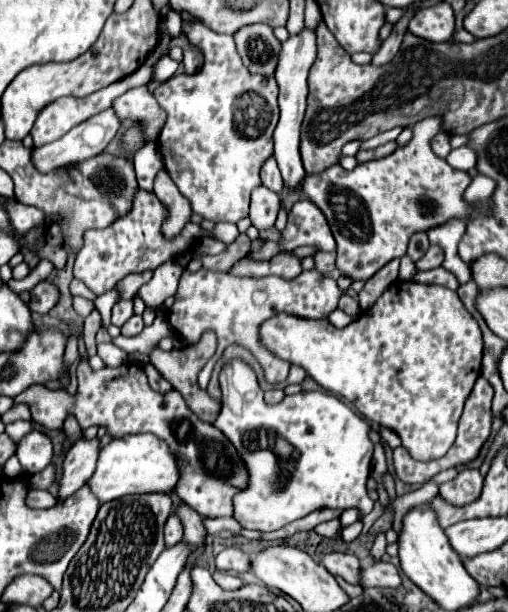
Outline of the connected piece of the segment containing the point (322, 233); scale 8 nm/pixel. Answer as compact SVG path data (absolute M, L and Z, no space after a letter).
M298 200L288 212L288 224L282 230L280 240L266 240L258 252L250 252L248 258L262 262L274 258L284 252L292 252L298 246L316 246L324 252L332 252L336 248L330 226L322 214L322 210L310 200Z

